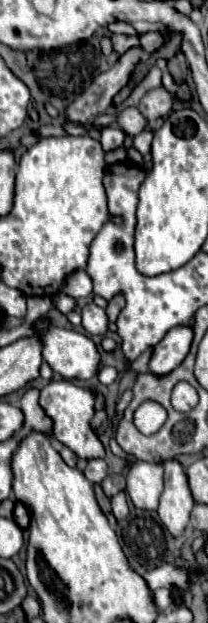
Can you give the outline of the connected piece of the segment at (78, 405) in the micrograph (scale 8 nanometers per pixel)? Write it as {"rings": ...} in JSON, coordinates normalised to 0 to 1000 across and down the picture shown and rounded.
{"rings":[[[260,610],[202,623],[192,652],[212,655],[221,668],[250,671],[250,700],[279,709],[298,709],[346,726],[365,726],[375,735],[404,735],[404,738],[500,735],[500,716],[433,690],[433,671],[452,668],[452,636],[433,632],[433,626],[375,623],[317,610]]]}

